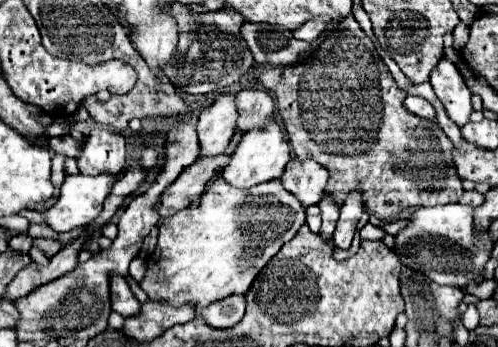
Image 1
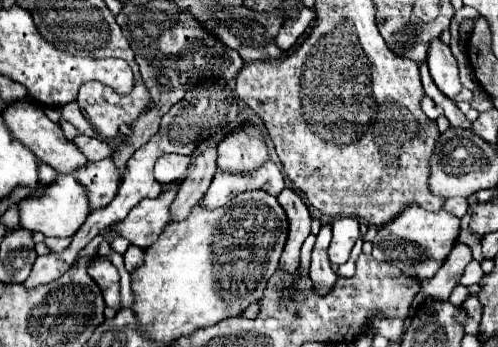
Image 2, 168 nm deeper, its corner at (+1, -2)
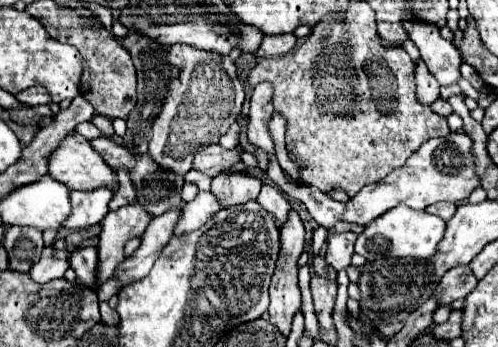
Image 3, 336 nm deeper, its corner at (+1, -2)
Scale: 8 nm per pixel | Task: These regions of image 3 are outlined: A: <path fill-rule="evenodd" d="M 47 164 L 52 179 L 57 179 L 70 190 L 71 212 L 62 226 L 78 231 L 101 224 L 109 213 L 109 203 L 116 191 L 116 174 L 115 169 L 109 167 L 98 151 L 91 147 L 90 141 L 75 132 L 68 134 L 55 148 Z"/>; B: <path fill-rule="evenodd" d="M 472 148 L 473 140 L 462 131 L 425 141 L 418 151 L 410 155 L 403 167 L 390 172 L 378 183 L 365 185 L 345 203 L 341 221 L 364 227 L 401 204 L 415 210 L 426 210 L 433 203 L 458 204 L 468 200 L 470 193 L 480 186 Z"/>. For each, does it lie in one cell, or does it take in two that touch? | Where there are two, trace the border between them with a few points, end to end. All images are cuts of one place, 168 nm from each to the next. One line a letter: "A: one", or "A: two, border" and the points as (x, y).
A: two, border (70, 190), (80, 189), (87, 191), (99, 186), (105, 186), (113, 191)
B: one

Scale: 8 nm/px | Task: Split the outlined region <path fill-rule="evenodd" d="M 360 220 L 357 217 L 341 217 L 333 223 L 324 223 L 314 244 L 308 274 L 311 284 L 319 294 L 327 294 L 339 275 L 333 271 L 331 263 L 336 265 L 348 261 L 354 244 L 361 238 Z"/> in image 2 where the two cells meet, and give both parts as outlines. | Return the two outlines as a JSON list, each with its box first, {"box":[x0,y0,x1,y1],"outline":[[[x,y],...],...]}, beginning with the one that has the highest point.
[{"box":[328,217,361,265],"outline":[[[341,217],[332,223],[332,239],[328,246],[328,257],[336,265],[348,261],[354,244],[361,238],[360,220],[357,217]]]},{"box":[308,223,339,294],"outline":[[[324,223],[321,226],[312,250],[308,274],[315,290],[318,290],[319,294],[327,294],[331,287],[335,287],[335,281],[339,275],[333,271],[327,254],[333,235],[332,224]]]}]

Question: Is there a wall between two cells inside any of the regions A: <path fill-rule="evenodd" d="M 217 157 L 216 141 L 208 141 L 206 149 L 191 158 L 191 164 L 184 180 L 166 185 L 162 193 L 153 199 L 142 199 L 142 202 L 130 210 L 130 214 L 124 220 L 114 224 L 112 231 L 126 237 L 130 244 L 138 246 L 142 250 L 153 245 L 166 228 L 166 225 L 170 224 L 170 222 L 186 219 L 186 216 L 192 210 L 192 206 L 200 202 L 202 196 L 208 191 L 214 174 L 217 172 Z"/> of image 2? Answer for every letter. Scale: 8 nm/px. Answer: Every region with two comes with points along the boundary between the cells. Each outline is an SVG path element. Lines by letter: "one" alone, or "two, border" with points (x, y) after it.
A: two, border (181, 182), (170, 206), (170, 218), (172, 221)

